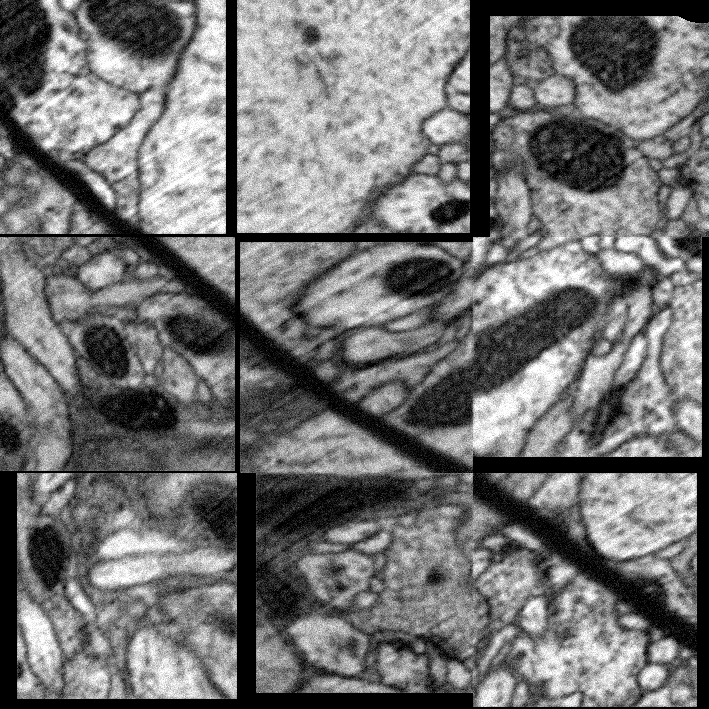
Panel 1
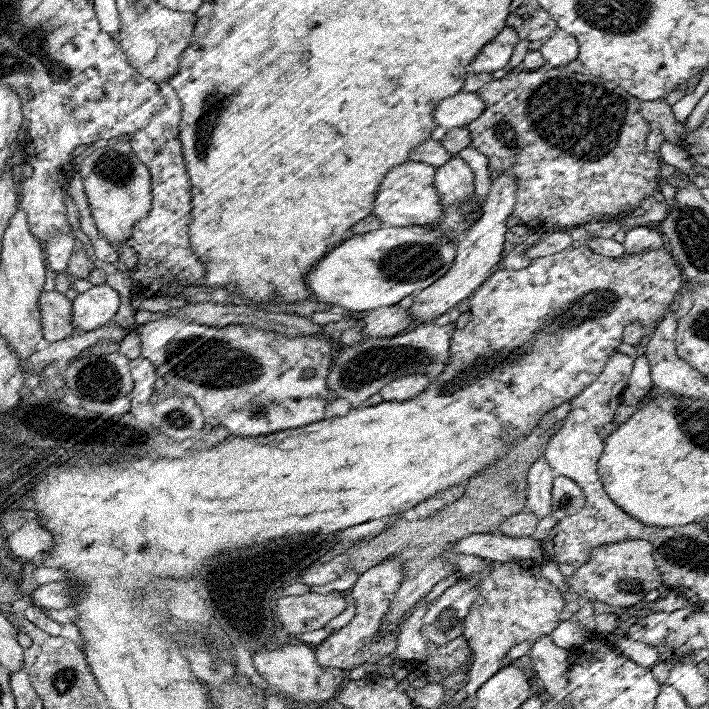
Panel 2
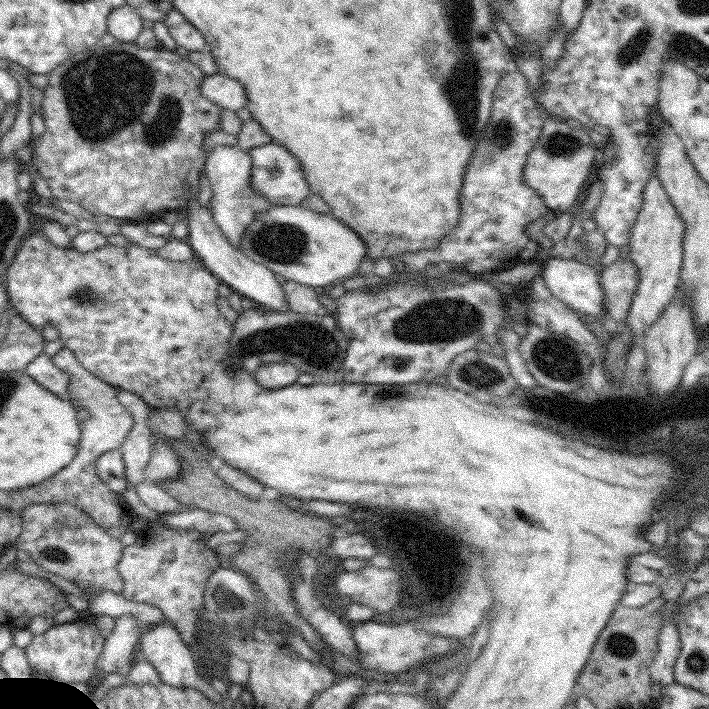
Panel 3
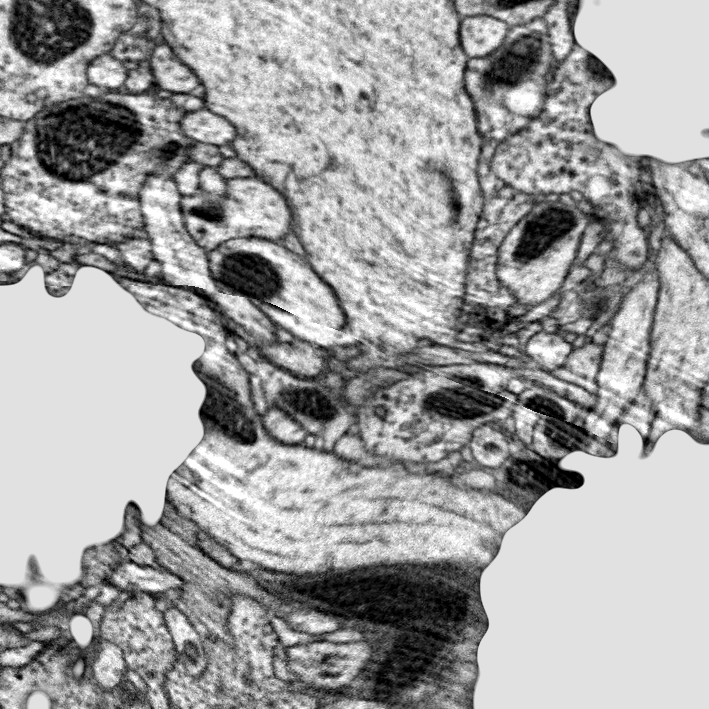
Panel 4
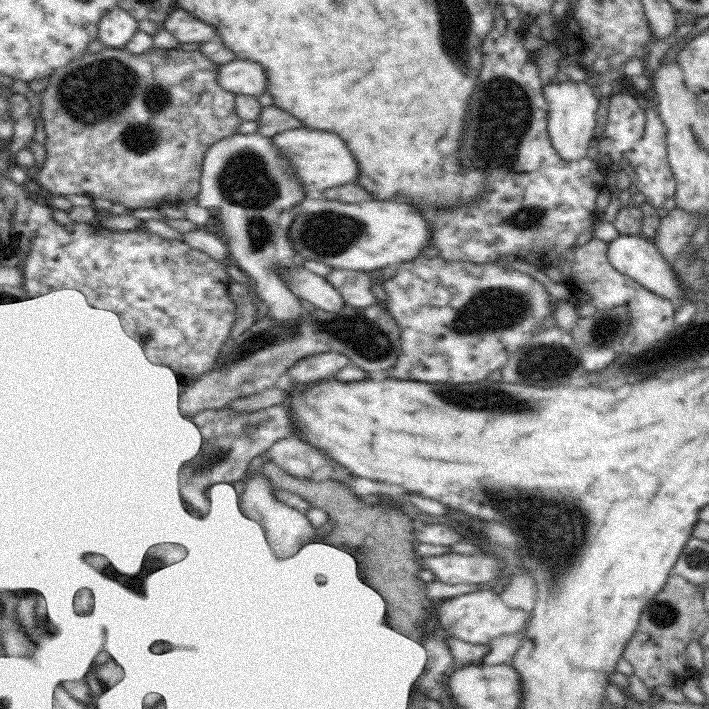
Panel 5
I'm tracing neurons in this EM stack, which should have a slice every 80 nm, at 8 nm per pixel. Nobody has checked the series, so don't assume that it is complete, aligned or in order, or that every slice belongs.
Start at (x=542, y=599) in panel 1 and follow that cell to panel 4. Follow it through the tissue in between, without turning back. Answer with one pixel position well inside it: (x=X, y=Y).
(x=112, y=666)

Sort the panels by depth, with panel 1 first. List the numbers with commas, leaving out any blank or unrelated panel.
1, 4, 2, 3, 5

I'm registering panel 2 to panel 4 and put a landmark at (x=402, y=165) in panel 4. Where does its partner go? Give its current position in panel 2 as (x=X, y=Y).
(x=257, y=113)

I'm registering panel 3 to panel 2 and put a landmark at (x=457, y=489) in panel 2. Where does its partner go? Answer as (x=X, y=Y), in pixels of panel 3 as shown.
(x=221, y=475)

